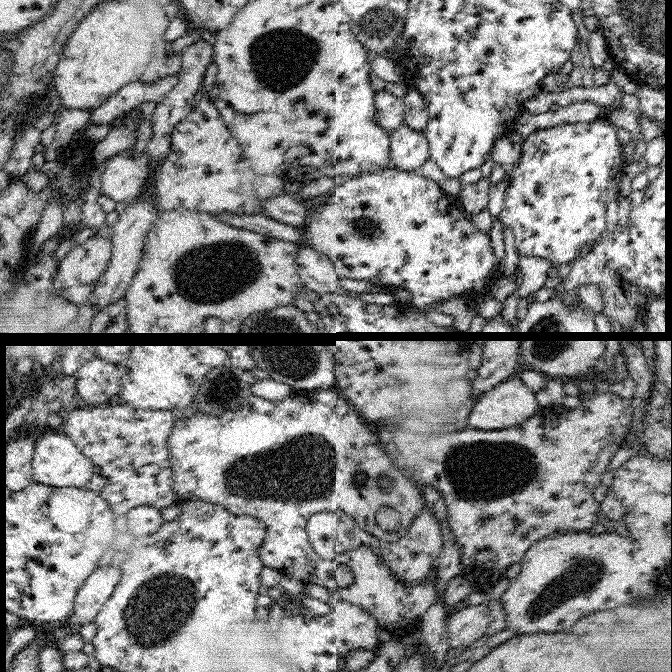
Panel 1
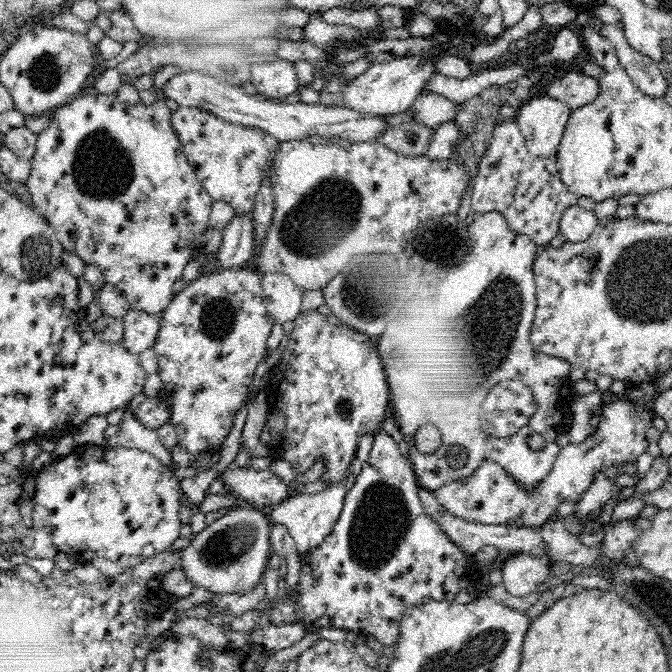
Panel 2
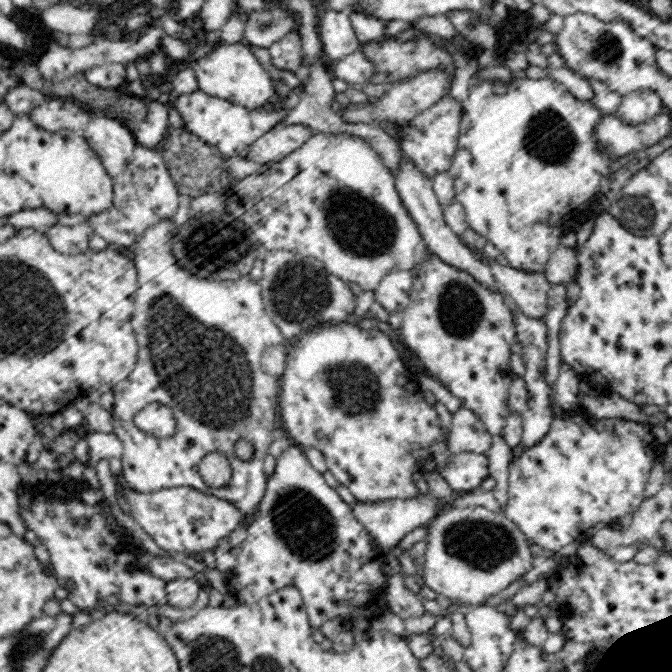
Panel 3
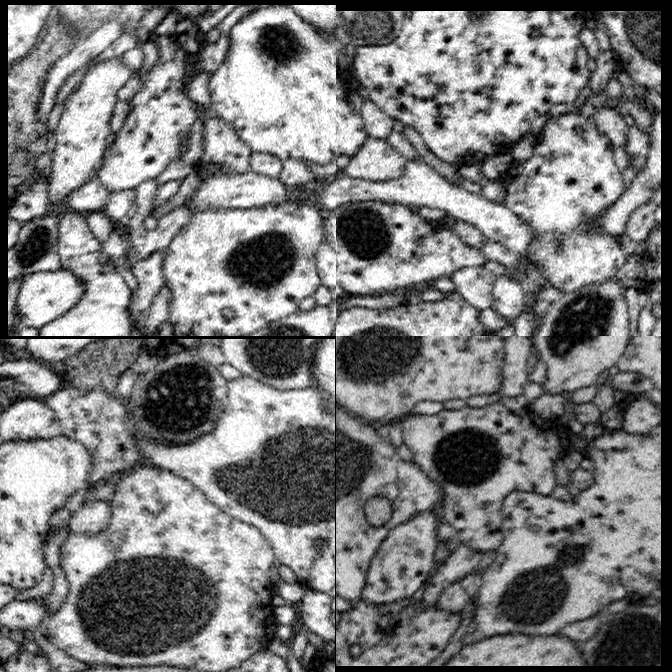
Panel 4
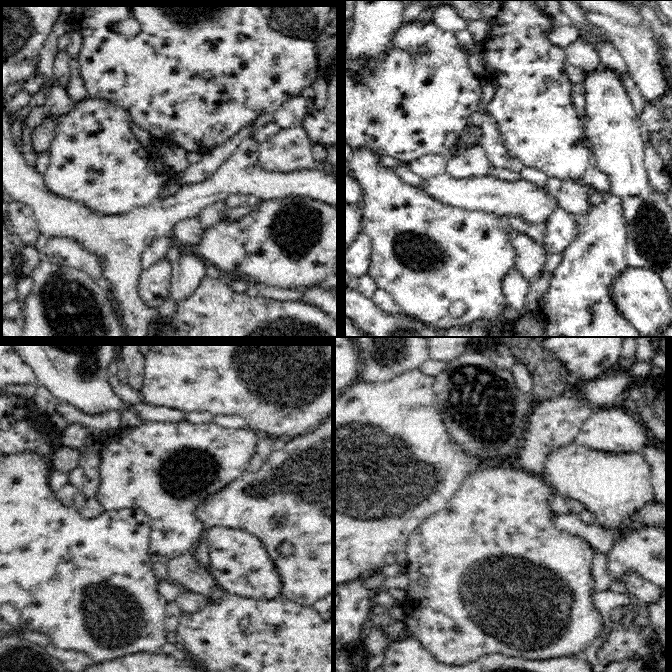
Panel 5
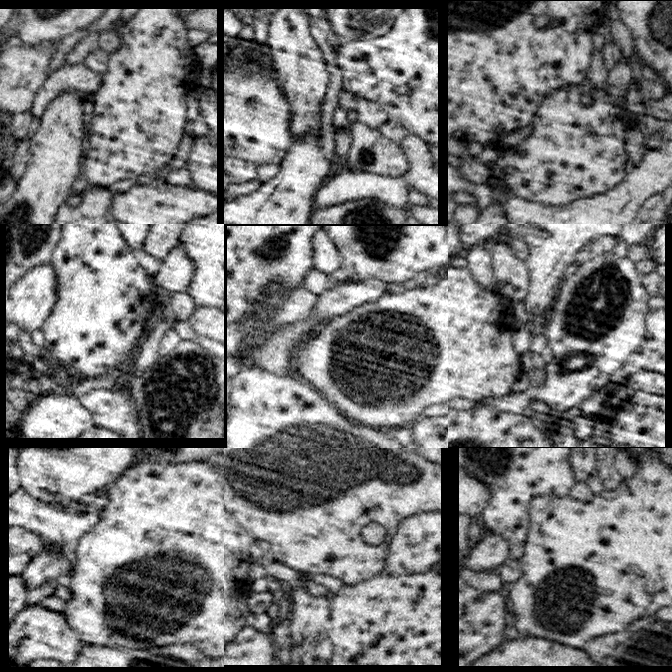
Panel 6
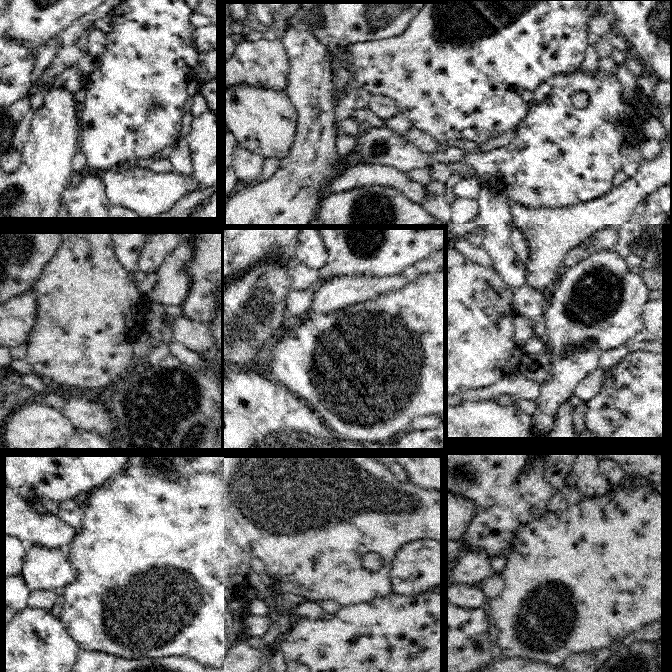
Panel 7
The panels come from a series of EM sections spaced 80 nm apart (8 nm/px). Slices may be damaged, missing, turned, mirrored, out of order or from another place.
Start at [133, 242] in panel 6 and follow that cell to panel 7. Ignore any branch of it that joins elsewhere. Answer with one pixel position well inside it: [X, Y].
[127, 241]

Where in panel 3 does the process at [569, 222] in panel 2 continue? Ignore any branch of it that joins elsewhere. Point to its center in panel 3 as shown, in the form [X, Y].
[74, 241]

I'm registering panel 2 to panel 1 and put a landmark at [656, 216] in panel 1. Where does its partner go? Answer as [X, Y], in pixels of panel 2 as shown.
[82, 605]

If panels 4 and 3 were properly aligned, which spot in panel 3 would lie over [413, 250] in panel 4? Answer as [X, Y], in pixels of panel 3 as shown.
[469, 362]

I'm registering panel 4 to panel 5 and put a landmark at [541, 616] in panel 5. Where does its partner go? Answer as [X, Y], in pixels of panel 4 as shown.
[116, 621]

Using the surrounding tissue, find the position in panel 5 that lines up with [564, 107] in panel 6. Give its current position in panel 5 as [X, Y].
[109, 112]

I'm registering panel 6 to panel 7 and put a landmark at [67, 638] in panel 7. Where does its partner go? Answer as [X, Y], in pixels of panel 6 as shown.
[70, 628]

